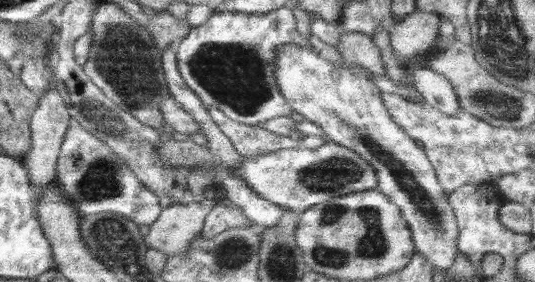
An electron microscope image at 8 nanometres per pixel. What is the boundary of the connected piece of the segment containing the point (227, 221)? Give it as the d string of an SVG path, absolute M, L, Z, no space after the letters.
M225 198L211 206L211 211L207 214L202 229L202 235L206 238L212 238L215 234L226 229L250 228L252 225L252 221L244 215L242 210L233 206L233 203Z

